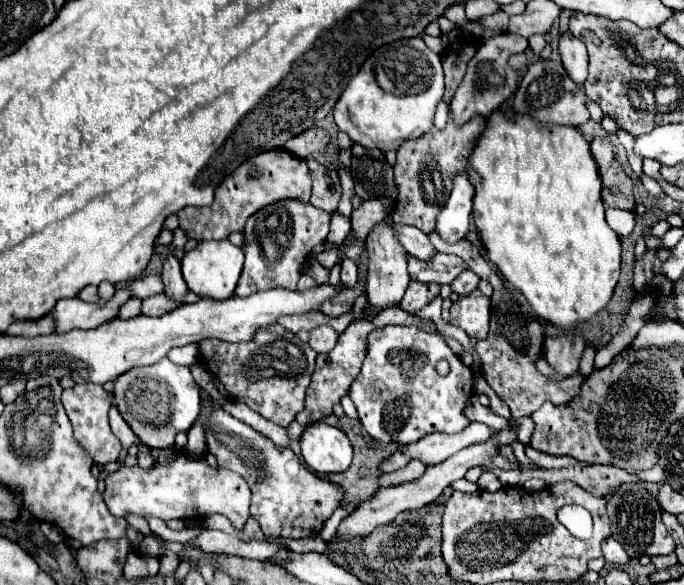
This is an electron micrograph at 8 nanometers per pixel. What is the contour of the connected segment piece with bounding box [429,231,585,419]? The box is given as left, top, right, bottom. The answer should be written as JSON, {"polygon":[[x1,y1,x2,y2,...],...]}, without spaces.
{"polygon":[[433,231,429,233,429,239,431,239,433,247,439,253,443,251,443,253,459,255,467,263,469,269,473,269,481,279,487,279,495,289,493,297,491,297,491,331,487,335,487,339,483,339,475,345,475,351,481,357,483,377,487,379,491,389,501,397,501,401,505,401,509,405,513,419,519,419,523,415,531,415,545,401,550,401,558,406,571,403,575,397,579,397,581,395,581,385,585,381,583,375,576,374,557,382,551,381,549,377,541,375,535,369,535,361,537,361,537,357,541,355,541,349,543,349,543,327,535,319,535,313,531,311,527,301,523,299,523,307,517,305,517,291,513,291,513,297,511,297,511,291,501,281,499,273,495,273,489,267,489,263,479,255,479,251,467,239,461,239,461,241,451,245,451,243,443,243,441,235,437,235]]}

